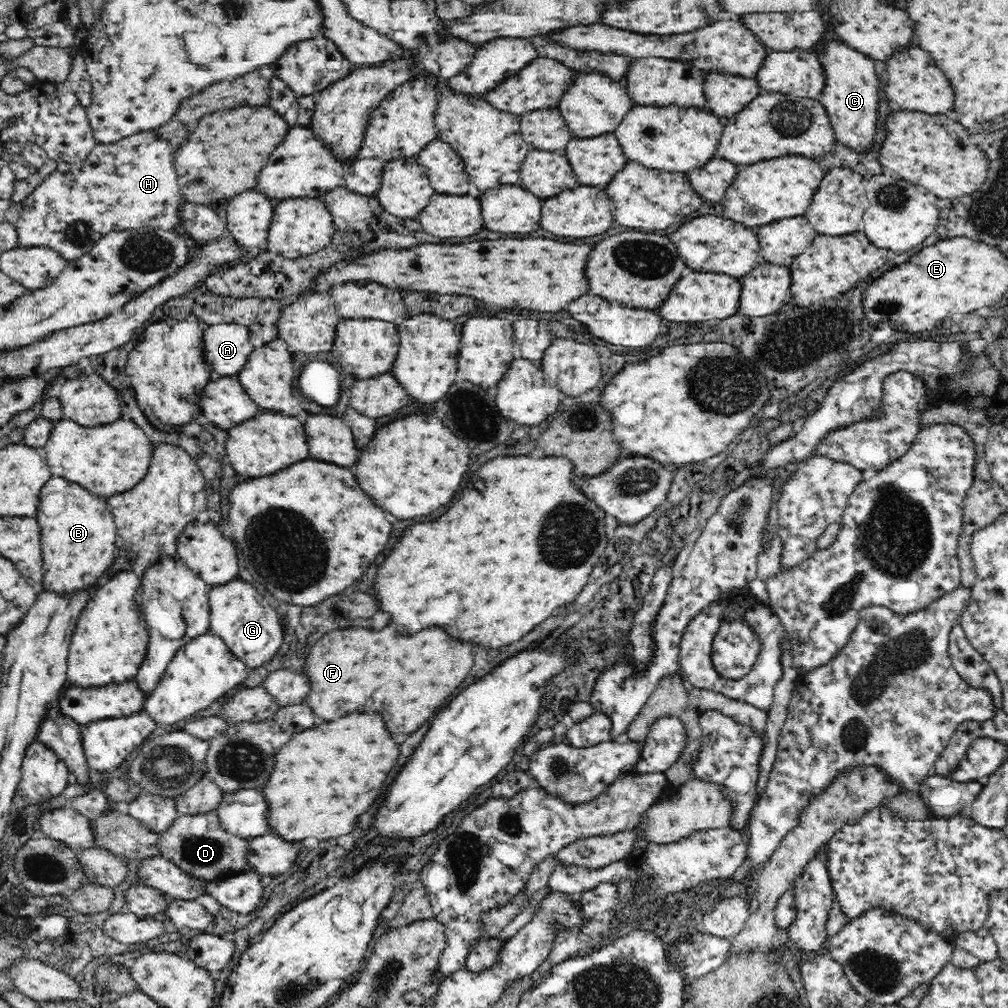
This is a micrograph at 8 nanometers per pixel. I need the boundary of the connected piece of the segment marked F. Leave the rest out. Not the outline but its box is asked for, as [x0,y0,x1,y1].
[304,628,470,734]

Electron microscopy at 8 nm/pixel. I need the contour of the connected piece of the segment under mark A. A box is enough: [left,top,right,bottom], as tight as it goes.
[203,324,253,377]

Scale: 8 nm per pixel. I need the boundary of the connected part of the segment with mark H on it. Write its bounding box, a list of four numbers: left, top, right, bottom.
[16,131,184,261]

